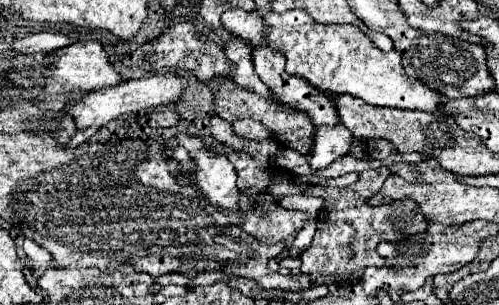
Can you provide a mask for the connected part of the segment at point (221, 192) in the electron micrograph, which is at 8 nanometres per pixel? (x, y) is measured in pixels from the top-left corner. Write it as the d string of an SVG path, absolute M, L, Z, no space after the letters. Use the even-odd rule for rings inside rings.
M180 132L176 134L178 144L184 146L190 158L196 162L196 182L208 200L222 210L238 212L238 188L236 170L222 154L212 154L208 150L200 132Z

